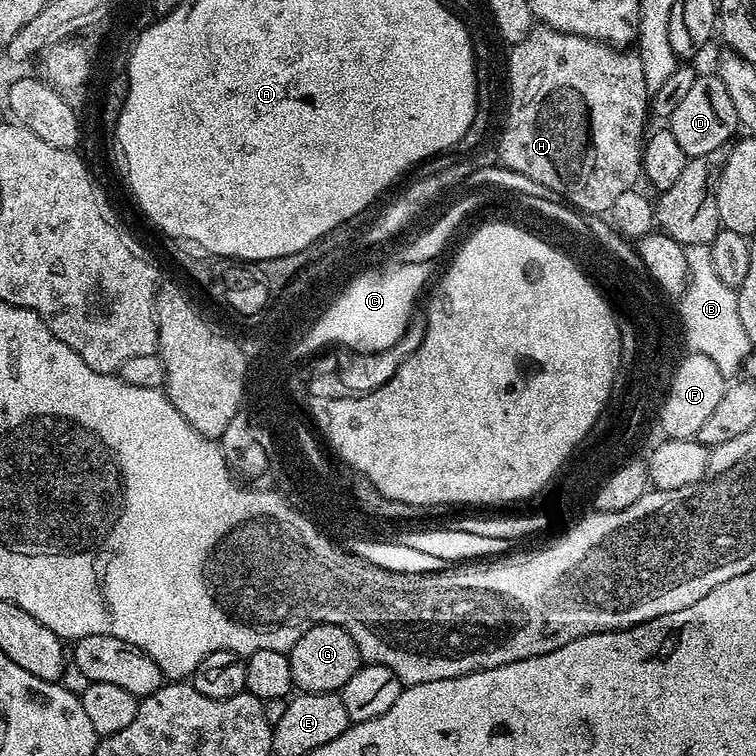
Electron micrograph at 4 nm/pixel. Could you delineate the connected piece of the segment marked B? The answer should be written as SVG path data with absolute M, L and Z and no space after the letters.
M694 243L684 247L686 254L686 262L688 268L688 285L682 291L678 303L680 306L678 312L680 314L680 322L682 324L682 332L684 334L684 342L689 353L702 354L706 358L710 358L716 366L718 372L726 380L734 380L739 377L743 369L744 360L749 353L753 351L754 345L750 343L746 330L742 330L742 320L738 315L738 296L739 293L726 286L718 274L714 272L712 248L709 244Z

